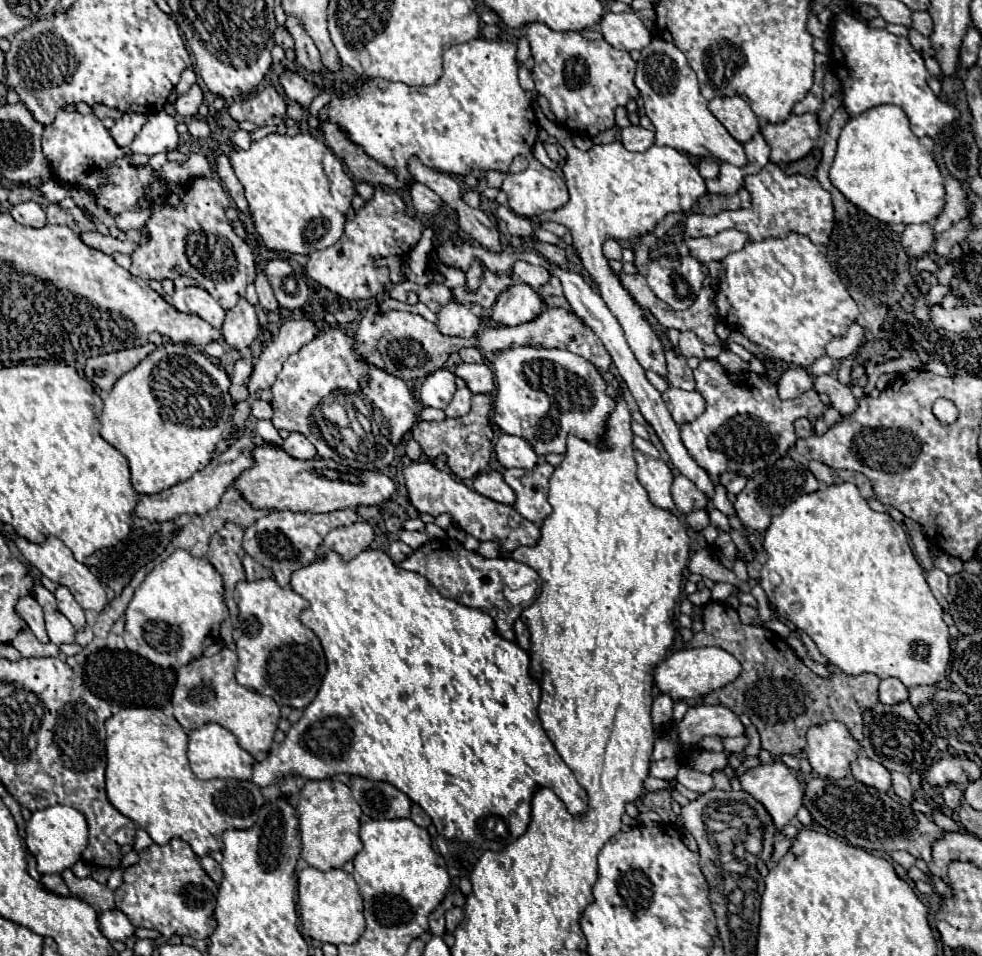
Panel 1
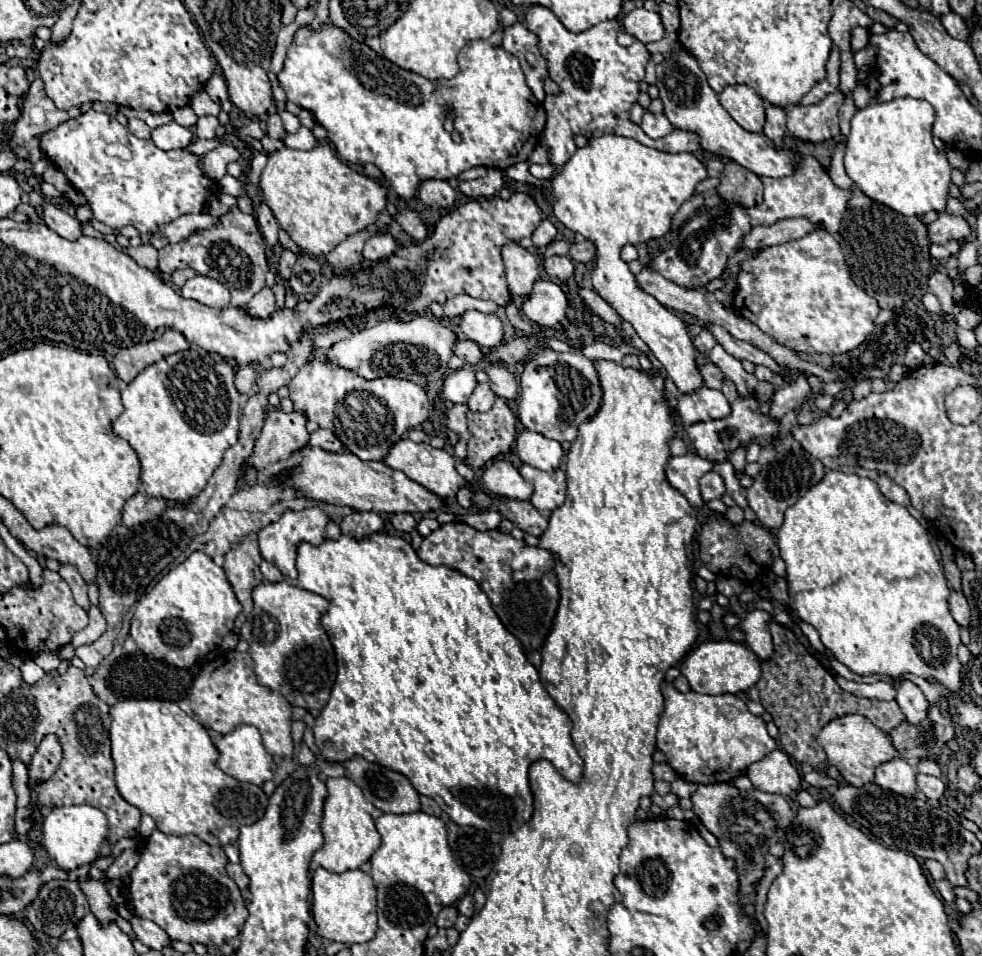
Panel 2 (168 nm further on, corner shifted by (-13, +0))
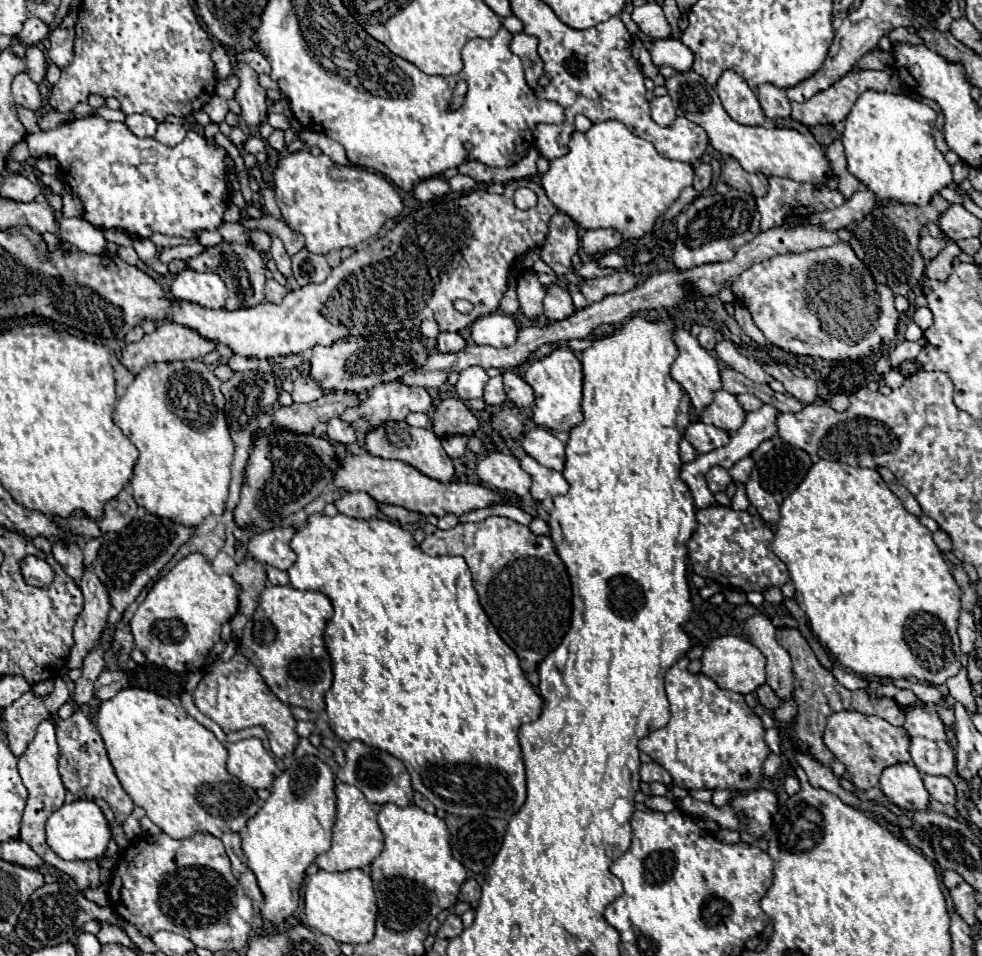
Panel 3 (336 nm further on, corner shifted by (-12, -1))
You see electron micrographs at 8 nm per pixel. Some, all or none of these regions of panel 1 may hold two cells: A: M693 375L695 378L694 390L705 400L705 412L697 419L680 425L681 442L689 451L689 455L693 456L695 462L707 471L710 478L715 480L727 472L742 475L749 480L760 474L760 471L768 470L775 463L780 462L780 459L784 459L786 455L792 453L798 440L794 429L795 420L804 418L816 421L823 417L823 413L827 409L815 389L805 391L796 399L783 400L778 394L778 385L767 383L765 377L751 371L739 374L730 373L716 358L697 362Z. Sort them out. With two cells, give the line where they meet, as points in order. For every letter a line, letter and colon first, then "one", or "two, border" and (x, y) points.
A: one

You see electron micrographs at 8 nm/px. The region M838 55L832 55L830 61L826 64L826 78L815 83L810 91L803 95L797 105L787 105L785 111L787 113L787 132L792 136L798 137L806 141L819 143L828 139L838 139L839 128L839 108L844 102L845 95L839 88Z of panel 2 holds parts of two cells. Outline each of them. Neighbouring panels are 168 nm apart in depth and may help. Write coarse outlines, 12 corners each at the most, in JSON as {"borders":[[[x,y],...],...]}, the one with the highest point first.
{"borders":[[[838,55],[826,64],[826,78],[803,95],[799,105],[820,103],[839,88]],[[837,90],[814,105],[787,105],[787,132],[819,143],[838,139]]]}

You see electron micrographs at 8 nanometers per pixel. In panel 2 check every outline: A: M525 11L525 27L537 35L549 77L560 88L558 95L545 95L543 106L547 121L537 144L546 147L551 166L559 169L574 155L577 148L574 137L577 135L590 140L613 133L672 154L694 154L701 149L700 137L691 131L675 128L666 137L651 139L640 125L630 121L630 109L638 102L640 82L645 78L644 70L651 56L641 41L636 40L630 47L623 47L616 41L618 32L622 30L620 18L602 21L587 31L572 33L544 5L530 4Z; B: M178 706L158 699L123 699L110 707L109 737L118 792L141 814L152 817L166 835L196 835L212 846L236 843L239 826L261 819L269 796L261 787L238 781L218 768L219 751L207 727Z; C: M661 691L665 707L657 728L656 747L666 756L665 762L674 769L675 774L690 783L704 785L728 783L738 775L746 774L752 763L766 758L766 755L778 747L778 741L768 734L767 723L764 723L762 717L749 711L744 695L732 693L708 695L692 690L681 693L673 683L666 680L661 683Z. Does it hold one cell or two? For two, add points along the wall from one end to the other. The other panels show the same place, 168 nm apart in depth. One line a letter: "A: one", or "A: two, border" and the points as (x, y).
A: one
B: one
C: one

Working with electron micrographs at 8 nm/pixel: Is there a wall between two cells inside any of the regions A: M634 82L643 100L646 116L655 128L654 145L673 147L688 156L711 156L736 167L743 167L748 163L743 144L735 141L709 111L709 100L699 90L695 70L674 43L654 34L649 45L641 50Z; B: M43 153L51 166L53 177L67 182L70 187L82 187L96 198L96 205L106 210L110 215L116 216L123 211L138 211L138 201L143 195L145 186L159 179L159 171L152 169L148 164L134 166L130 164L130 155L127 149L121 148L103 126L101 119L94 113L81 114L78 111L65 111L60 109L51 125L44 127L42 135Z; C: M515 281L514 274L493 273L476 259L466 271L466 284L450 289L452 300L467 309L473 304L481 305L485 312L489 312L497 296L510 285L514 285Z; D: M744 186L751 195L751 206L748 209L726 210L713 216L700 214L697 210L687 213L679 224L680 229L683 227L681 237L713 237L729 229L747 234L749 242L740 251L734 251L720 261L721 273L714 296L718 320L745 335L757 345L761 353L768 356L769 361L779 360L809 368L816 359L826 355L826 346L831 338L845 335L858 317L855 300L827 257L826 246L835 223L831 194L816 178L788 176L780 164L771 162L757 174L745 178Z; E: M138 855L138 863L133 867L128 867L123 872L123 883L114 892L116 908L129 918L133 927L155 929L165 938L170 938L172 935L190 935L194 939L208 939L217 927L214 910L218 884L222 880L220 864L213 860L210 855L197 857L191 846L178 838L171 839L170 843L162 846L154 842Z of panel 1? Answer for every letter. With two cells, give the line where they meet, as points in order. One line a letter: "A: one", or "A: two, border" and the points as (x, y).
A: one
B: one
C: two, border (482, 265), (477, 283), (471, 288), (466, 284)
D: two, border (749, 242), (800, 233), (815, 244), (825, 246)
E: two, border (200, 858), (200, 866), (217, 884)

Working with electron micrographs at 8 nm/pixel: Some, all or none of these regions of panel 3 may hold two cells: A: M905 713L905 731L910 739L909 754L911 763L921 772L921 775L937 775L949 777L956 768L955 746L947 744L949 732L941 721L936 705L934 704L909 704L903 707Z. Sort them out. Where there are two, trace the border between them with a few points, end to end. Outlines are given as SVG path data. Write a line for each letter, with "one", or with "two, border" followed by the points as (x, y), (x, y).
A: one

